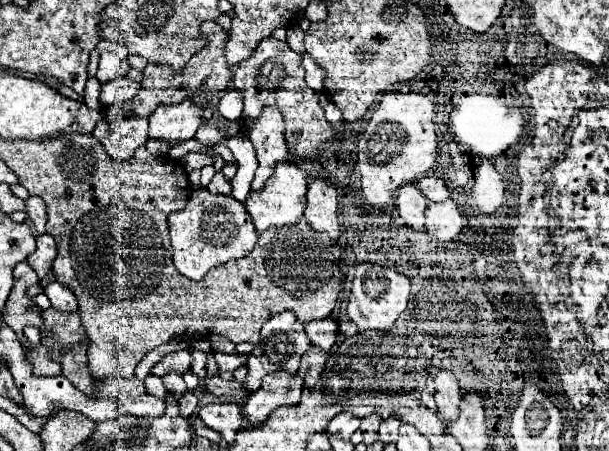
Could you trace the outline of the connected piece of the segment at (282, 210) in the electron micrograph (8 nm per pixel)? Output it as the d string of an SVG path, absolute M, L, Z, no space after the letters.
M289 161L279 163L279 169L275 169L265 189L259 193L251 193L249 199L245 201L245 209L251 215L257 233L263 233L269 227L287 227L299 223L303 217L305 193L307 193L307 173Z

